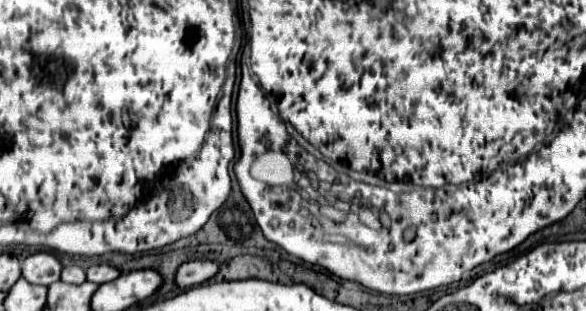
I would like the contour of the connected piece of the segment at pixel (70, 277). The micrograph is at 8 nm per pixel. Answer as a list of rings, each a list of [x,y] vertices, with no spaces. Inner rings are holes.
[[[75,265],[63,267],[61,281],[65,281],[65,283],[83,283],[83,281],[85,281],[85,269],[75,267]]]

